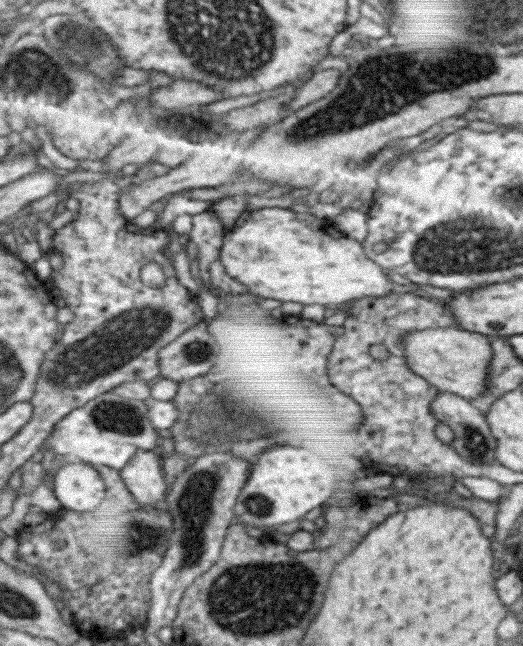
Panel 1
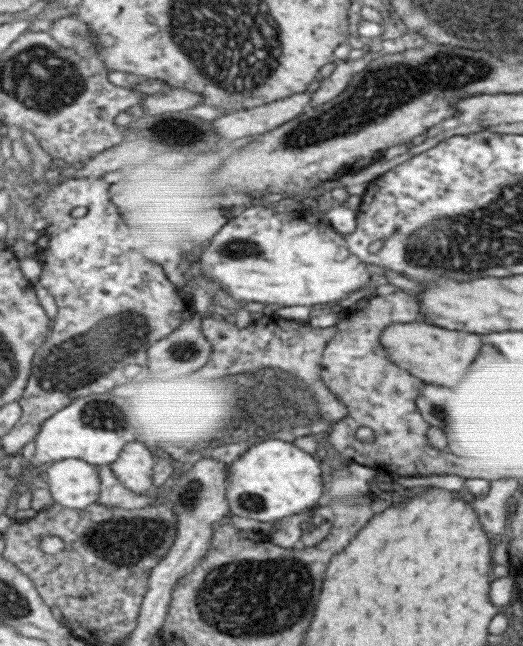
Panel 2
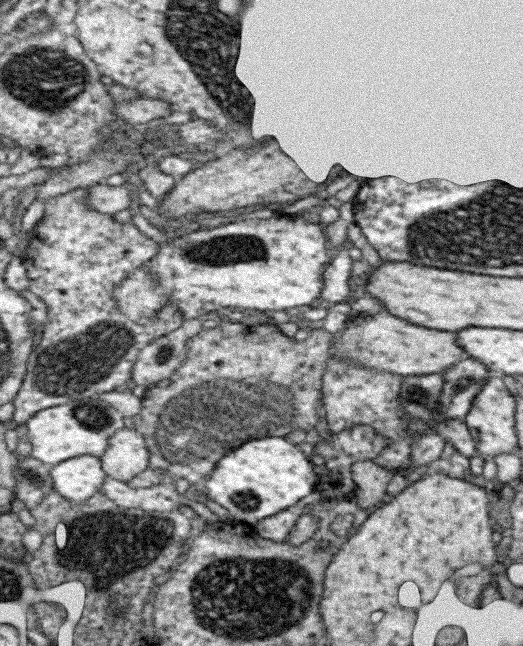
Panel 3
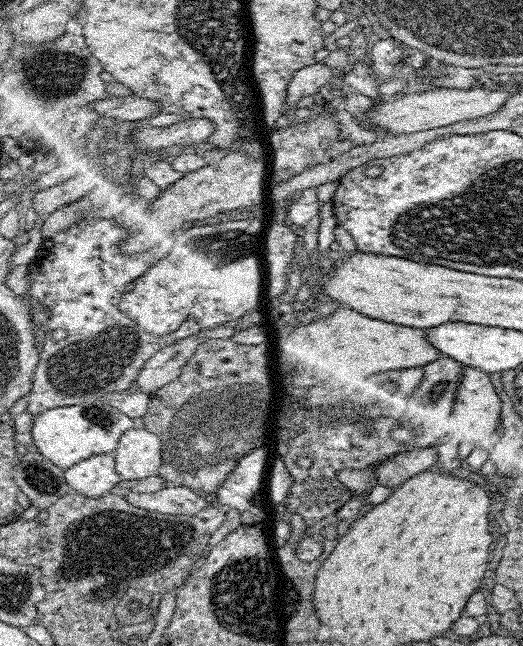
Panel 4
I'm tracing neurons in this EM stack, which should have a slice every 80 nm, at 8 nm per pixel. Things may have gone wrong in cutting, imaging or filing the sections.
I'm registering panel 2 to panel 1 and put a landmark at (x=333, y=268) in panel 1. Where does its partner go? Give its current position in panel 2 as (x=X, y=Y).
(x=327, y=267)

